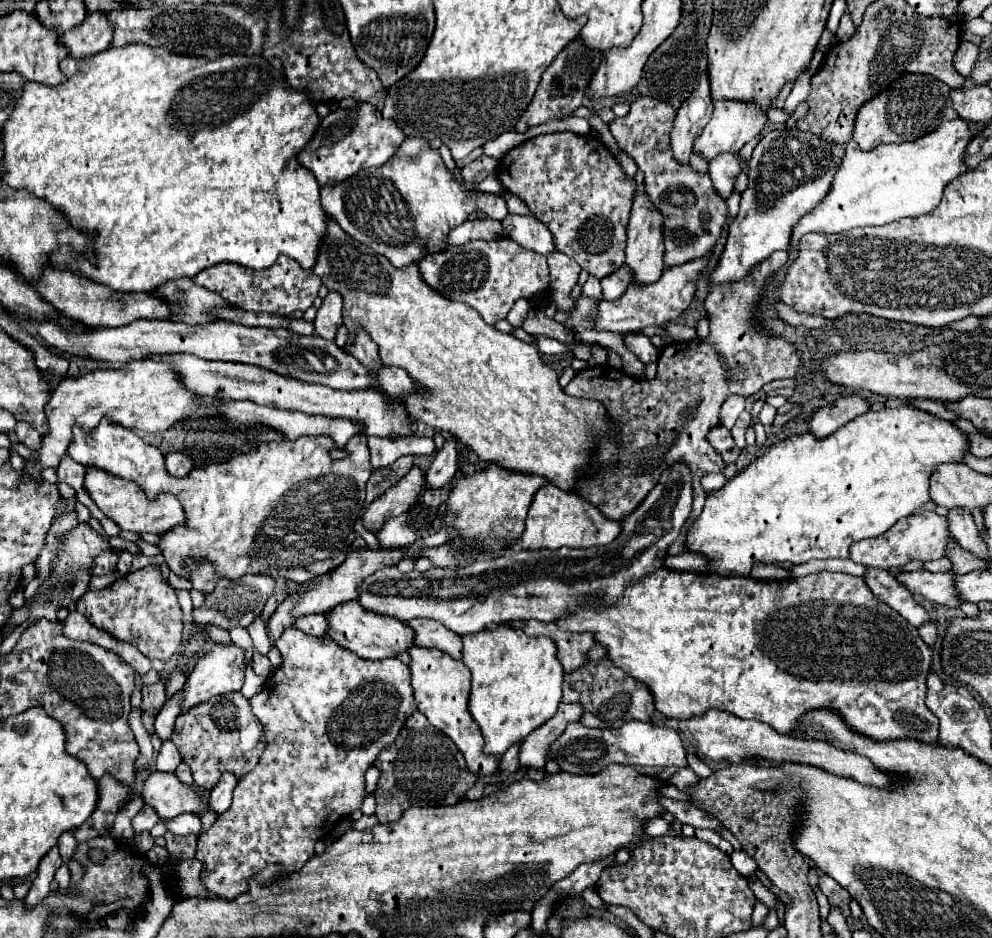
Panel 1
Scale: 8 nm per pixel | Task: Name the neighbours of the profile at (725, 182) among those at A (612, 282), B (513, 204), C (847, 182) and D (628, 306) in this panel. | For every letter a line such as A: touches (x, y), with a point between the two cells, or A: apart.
A: apart
B: apart
C: apart
D: apart

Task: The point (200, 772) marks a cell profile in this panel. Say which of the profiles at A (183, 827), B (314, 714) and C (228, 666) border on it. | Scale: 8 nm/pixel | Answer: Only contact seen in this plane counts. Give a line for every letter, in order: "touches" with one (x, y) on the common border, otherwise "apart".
A: apart
B: touches (263, 739)
C: touches (209, 699)

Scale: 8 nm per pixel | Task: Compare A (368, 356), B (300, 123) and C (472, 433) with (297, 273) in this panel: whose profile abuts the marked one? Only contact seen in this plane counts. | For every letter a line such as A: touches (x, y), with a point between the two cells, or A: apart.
A: apart
B: touches (253, 268)
C: touches (317, 275)

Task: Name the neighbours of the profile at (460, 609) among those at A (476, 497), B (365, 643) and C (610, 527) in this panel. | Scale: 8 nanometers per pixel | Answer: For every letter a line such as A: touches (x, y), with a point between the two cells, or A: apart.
A: touches (501, 552)
B: touches (379, 613)
C: touches (571, 546)

